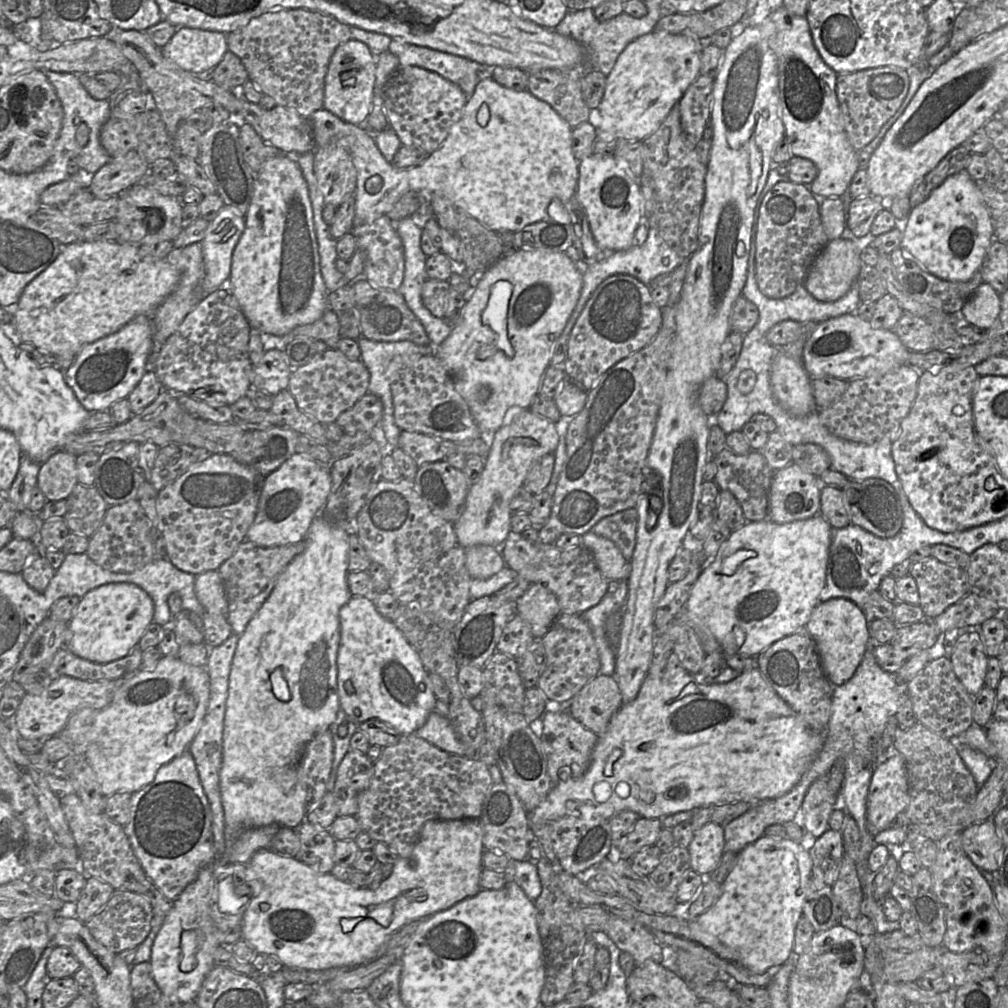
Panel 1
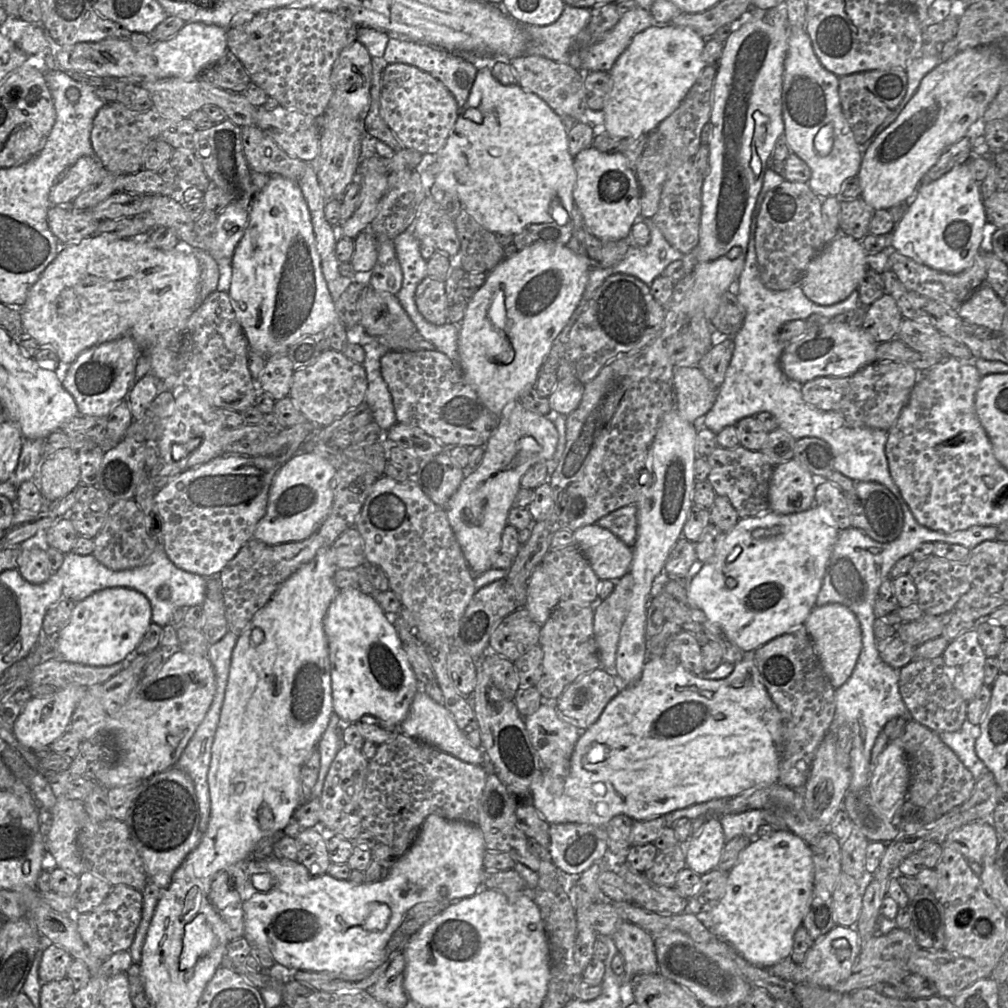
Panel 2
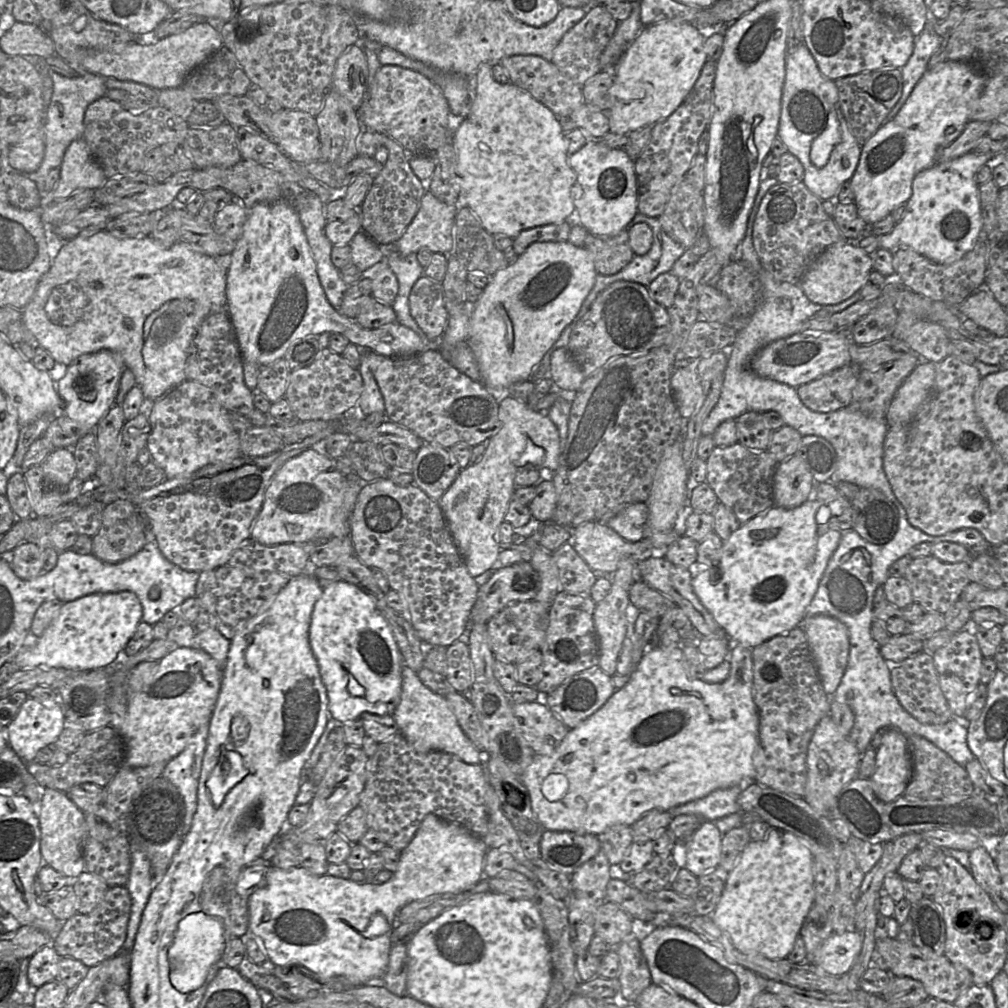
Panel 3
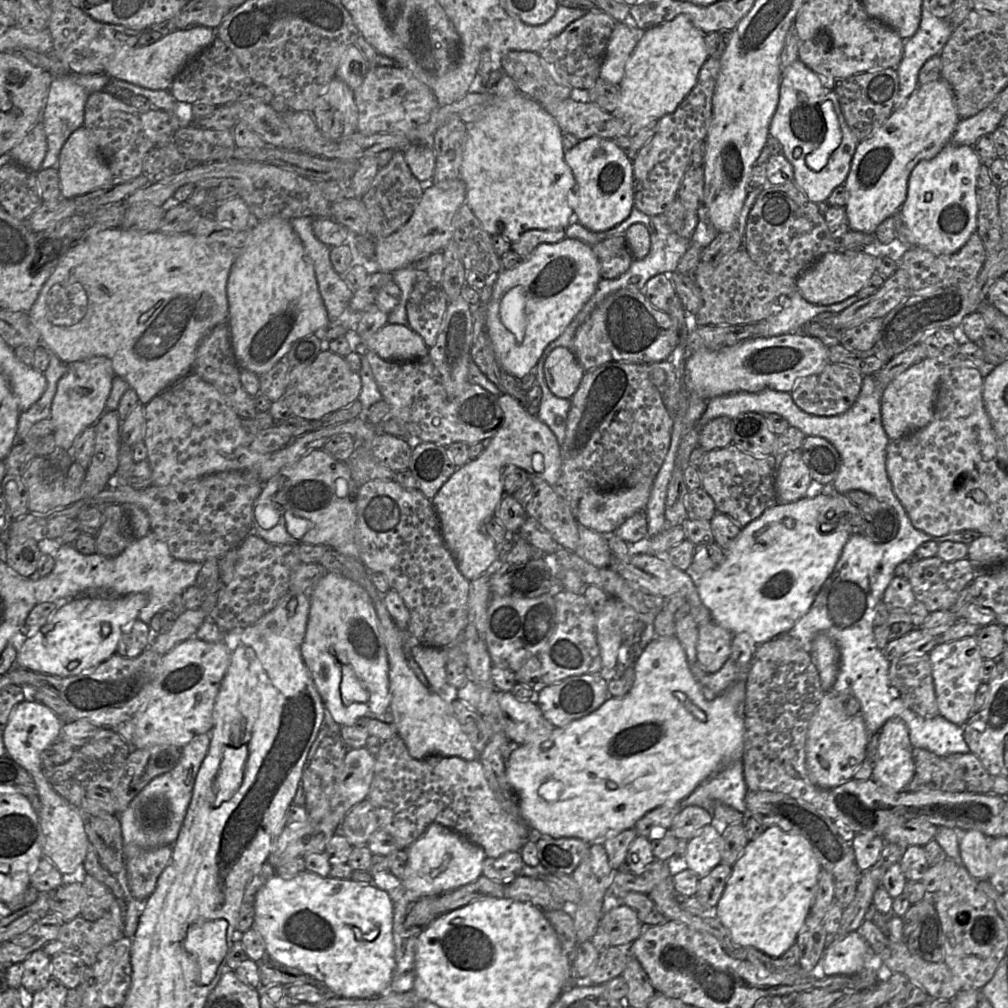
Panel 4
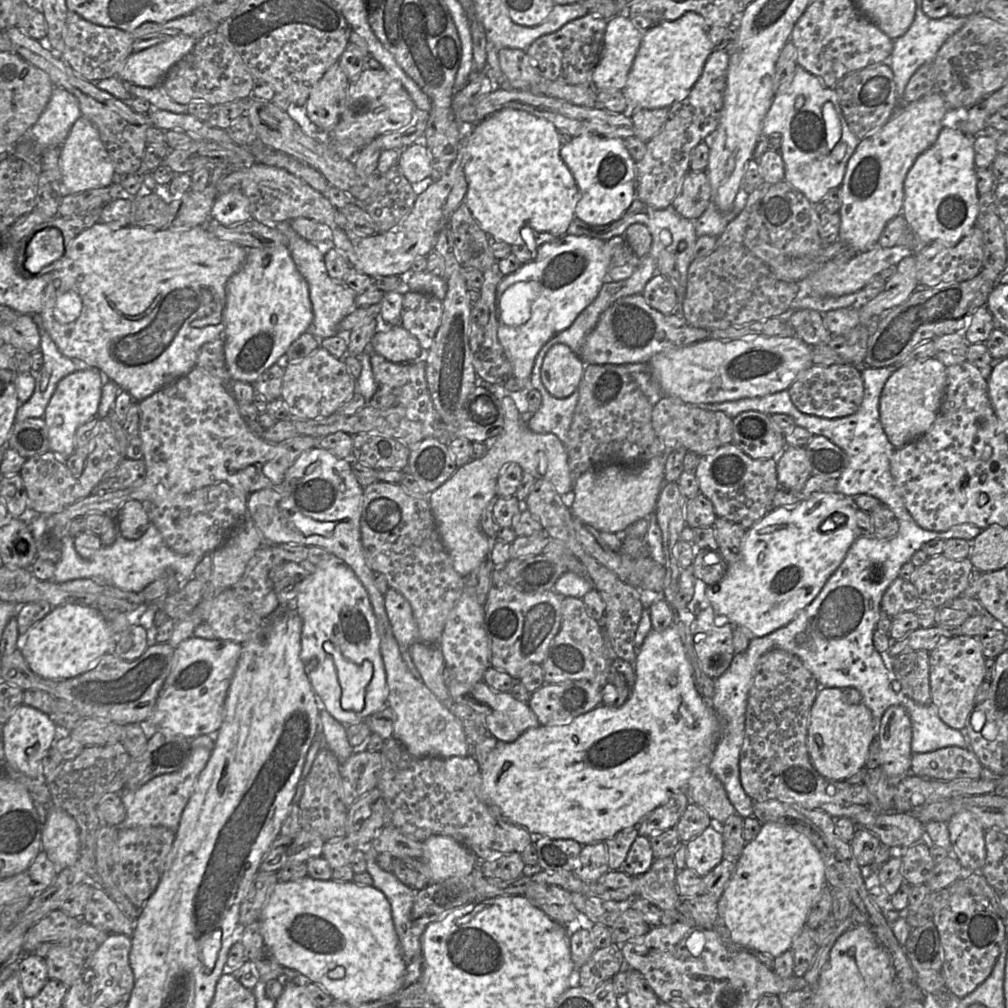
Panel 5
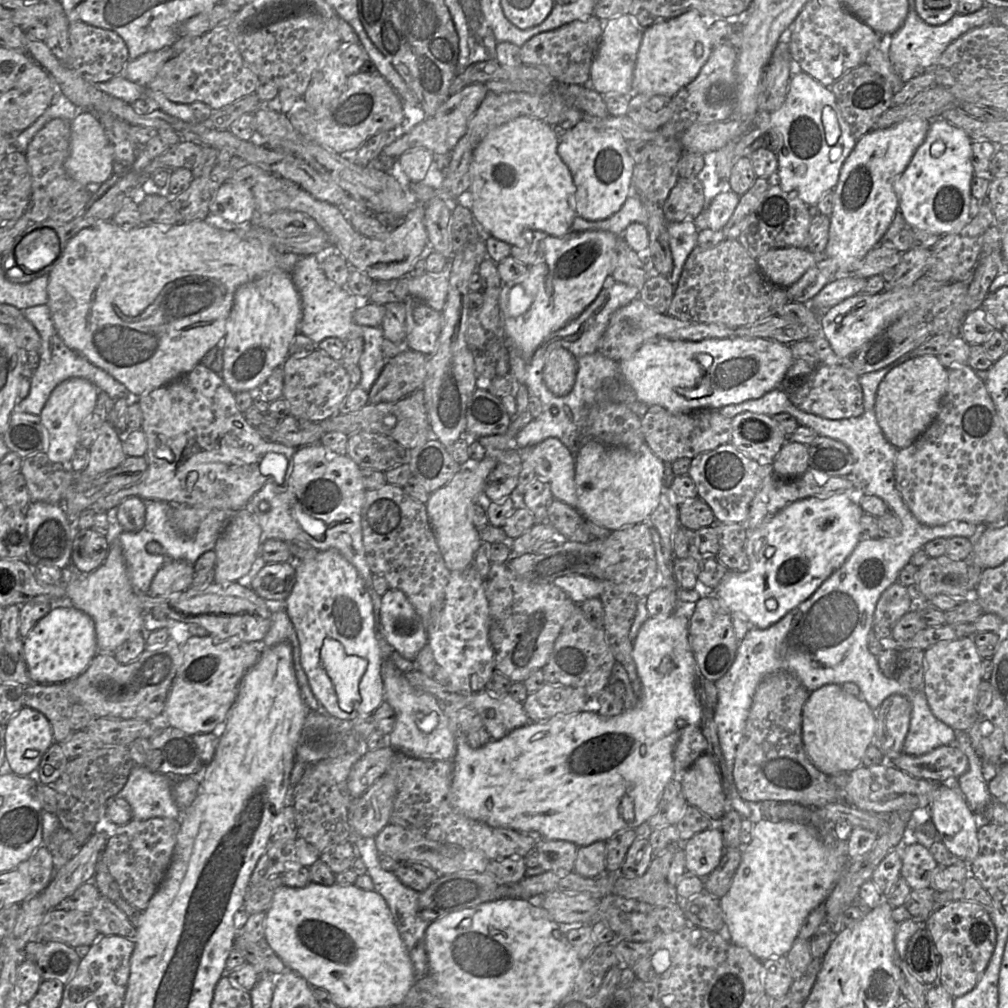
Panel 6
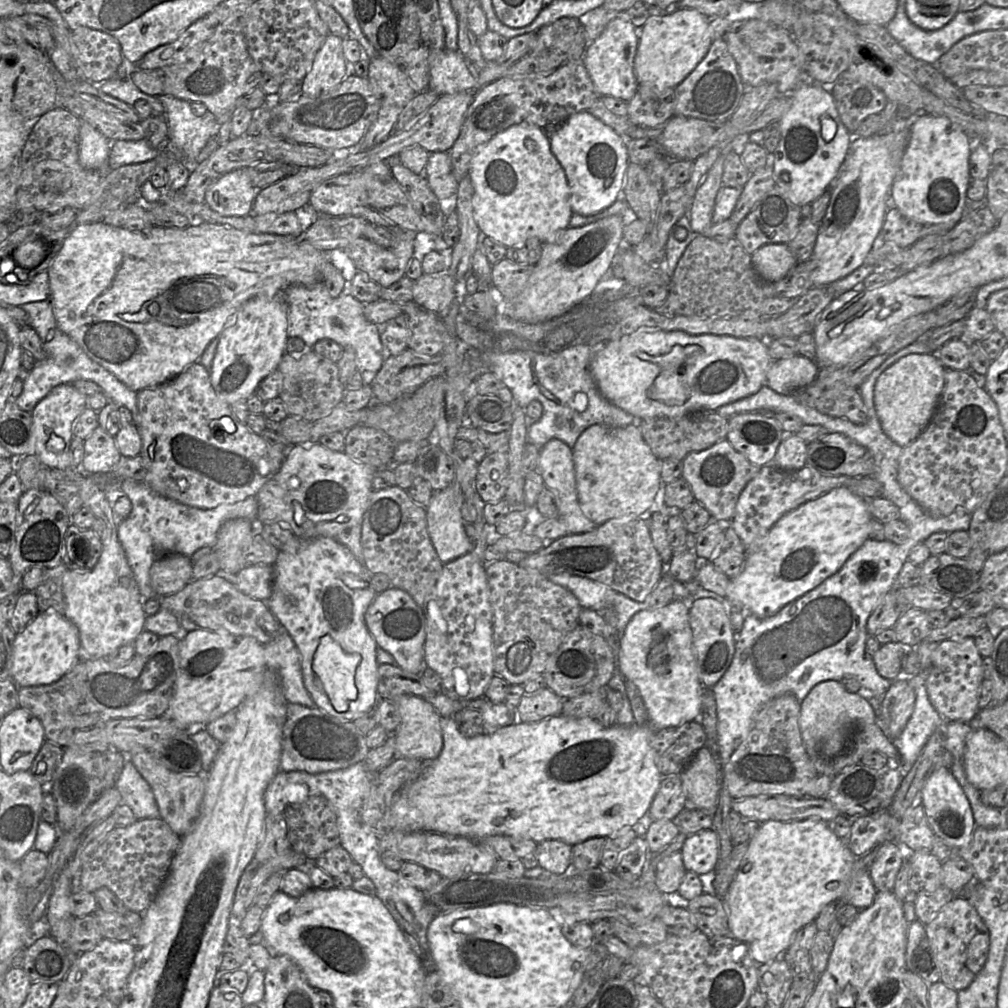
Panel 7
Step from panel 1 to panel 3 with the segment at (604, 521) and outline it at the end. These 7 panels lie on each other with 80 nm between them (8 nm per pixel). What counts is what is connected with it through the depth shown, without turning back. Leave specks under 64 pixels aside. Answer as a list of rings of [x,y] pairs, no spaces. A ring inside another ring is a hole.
[[[634,502],[611,516],[606,525],[623,539],[635,543],[646,536],[647,520],[648,508],[645,502]]]

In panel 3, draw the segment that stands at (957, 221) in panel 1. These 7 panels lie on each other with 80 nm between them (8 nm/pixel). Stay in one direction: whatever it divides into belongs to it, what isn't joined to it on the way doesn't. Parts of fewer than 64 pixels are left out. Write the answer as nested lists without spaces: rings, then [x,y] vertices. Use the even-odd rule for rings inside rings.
[[[970,151],[956,159],[937,162],[933,166],[917,173],[912,181],[912,194],[905,204],[905,210],[899,223],[886,235],[877,236],[879,246],[890,251],[896,251],[901,246],[908,246],[928,259],[951,264],[970,251],[982,228],[981,209],[979,202],[976,173],[980,166],[992,156],[991,152],[976,154]]]

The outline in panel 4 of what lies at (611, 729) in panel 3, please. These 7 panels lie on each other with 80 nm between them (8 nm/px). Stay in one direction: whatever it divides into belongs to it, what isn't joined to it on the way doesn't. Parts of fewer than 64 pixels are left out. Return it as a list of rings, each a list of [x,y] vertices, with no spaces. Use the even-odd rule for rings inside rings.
[[[743,632],[733,635],[730,658],[739,667],[739,678],[713,700],[708,700],[703,694],[701,685],[690,670],[685,650],[676,635],[670,637],[655,636],[642,650],[639,650],[634,660],[634,682],[625,696],[610,696],[592,713],[573,720],[565,727],[555,727],[550,738],[543,743],[529,742],[515,746],[508,755],[505,762],[506,775],[509,782],[518,792],[520,813],[526,824],[532,831],[539,834],[547,834],[552,838],[578,838],[590,844],[602,841],[612,834],[633,828],[640,818],[657,807],[674,806],[680,803],[711,775],[742,759],[744,753],[747,677],[756,647],[757,644],[748,633]]]

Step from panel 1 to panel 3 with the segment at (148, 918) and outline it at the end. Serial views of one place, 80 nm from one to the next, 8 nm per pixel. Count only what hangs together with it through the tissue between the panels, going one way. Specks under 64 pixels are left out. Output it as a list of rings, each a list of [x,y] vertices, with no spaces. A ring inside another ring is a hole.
[[[111,886],[96,908],[88,913],[76,913],[62,922],[59,934],[51,945],[61,957],[72,957],[87,967],[97,965],[112,958],[123,950],[127,936],[127,926],[131,912],[131,896],[126,886]]]

